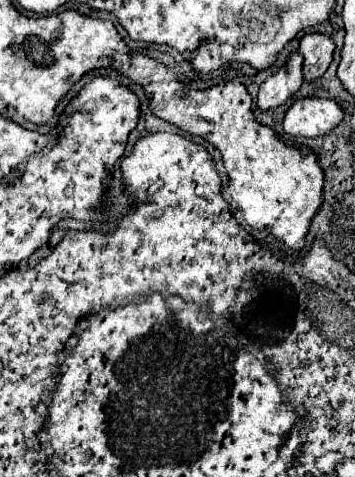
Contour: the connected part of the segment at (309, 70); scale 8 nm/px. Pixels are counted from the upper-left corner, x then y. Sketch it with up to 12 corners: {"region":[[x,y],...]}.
{"region":[[307,33],[299,53],[305,81],[315,81],[333,61],[335,43]]}

